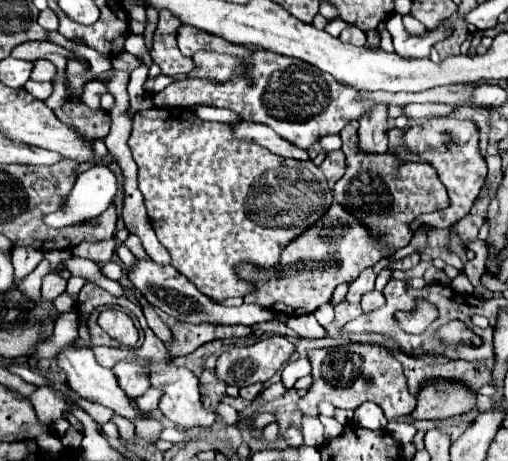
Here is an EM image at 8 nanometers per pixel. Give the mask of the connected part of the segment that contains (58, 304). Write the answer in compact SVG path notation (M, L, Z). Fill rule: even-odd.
M63 293L62 295L59 295L53 303L59 313L64 313L73 310L77 301L78 296L70 296L66 293Z

